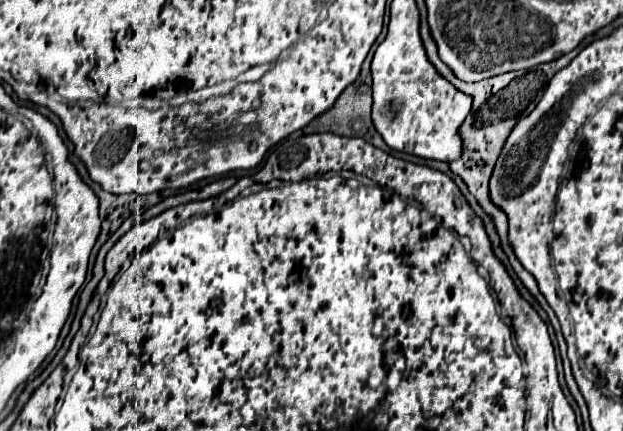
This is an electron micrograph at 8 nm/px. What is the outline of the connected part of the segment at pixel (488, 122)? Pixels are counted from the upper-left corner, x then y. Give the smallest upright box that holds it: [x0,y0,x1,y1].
[431,44,583,344]

